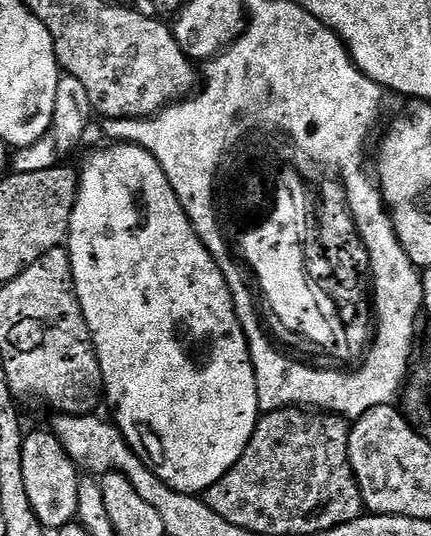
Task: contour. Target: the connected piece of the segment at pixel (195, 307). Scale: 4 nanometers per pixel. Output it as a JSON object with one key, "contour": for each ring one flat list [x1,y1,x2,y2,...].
{"contour":[[109,144,106,150,97,150,79,170,79,185,75,208,69,221,67,249,73,273,74,292,82,306,87,328,93,340,99,368,102,370,104,397,109,398,113,409,112,421,121,430,125,442,141,461,153,471,156,478,172,489,183,494,200,495,209,490,228,471,233,469,243,456,247,444,257,427,259,409,256,400,255,372,249,355,247,340,243,328,233,310,232,294,225,282,224,273,216,272,219,266,208,255,205,245,197,237,197,230,189,222,185,210,179,204,163,168,147,152,138,146,128,144]]}

